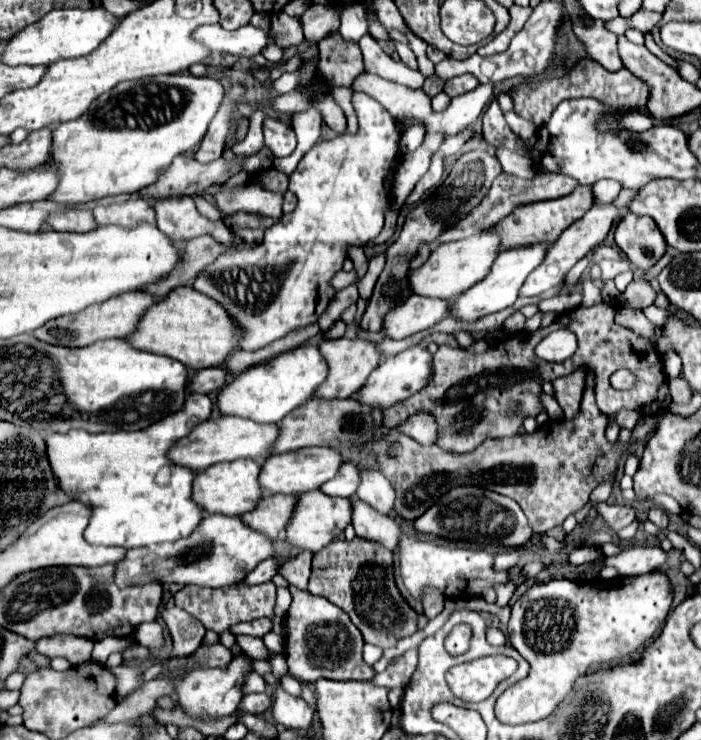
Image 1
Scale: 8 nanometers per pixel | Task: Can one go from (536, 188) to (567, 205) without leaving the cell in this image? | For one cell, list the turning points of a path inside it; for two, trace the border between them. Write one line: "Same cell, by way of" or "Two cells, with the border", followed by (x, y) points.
Two cells, with the border (497, 225), (500, 220), (506, 219), (514, 211), (514, 208), (522, 204), (561, 198), (571, 194), (579, 185)

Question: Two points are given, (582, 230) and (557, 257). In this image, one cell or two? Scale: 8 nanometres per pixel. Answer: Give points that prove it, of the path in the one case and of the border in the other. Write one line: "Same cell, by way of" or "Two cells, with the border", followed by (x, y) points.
Same cell, by way of (567, 243)

